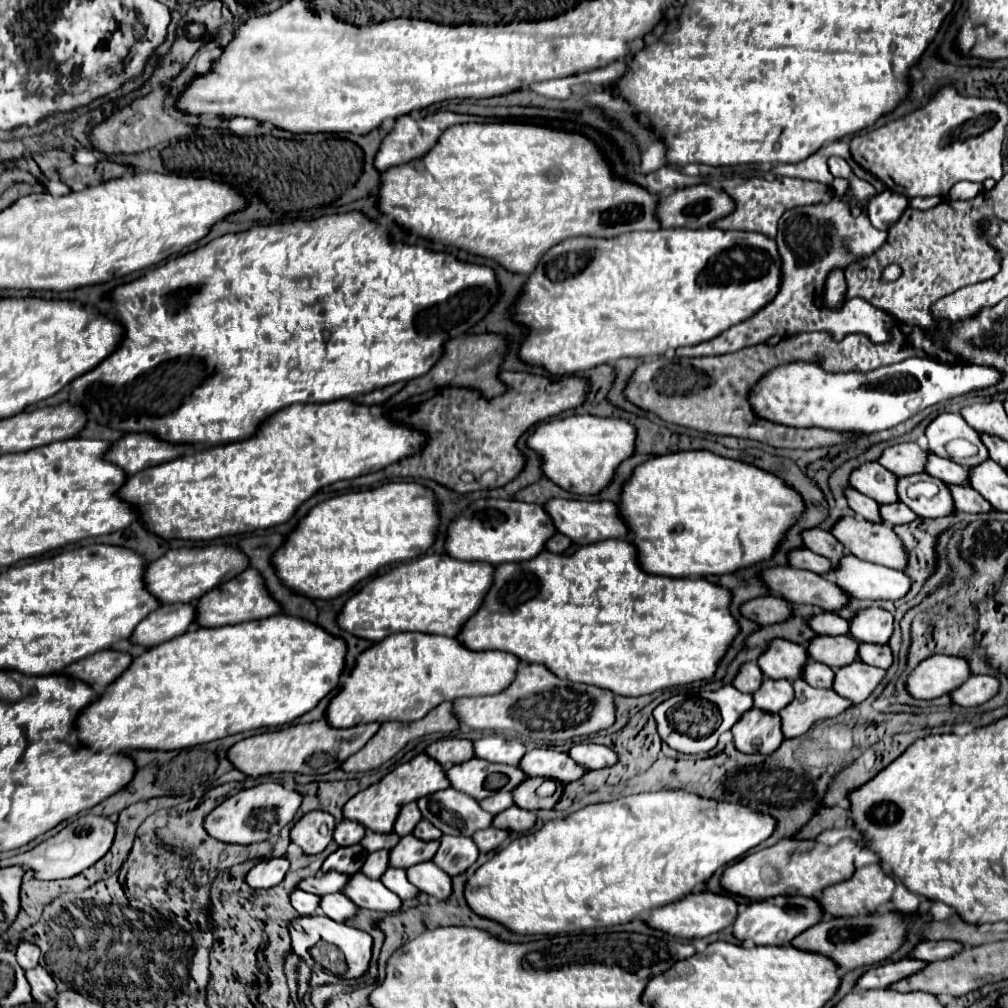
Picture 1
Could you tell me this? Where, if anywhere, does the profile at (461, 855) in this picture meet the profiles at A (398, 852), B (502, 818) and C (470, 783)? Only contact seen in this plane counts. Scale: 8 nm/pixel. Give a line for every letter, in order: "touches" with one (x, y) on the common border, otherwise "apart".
A: touches (436, 850)
B: apart
C: apart

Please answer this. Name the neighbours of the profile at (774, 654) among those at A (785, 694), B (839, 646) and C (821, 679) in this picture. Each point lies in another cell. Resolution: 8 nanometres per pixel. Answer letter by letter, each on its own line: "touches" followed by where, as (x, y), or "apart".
A: touches (778, 678)
B: touches (807, 652)
C: touches (804, 668)

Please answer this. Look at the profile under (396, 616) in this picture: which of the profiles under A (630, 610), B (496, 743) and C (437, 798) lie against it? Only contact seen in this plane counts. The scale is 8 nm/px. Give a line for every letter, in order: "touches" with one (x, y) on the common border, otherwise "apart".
A: touches (482, 604)
B: apart
C: apart

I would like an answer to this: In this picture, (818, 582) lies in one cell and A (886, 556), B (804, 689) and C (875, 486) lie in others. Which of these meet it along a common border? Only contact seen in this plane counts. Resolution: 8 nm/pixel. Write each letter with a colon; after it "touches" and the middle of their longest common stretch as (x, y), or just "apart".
A: apart
B: apart
C: apart

